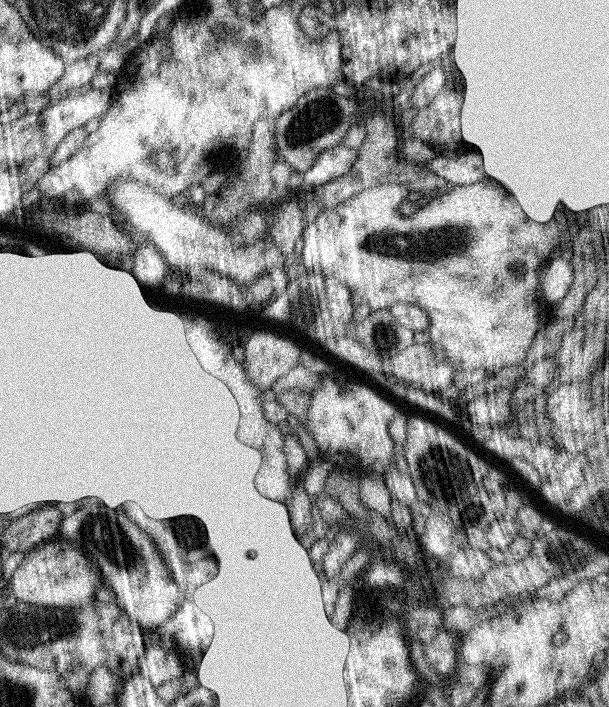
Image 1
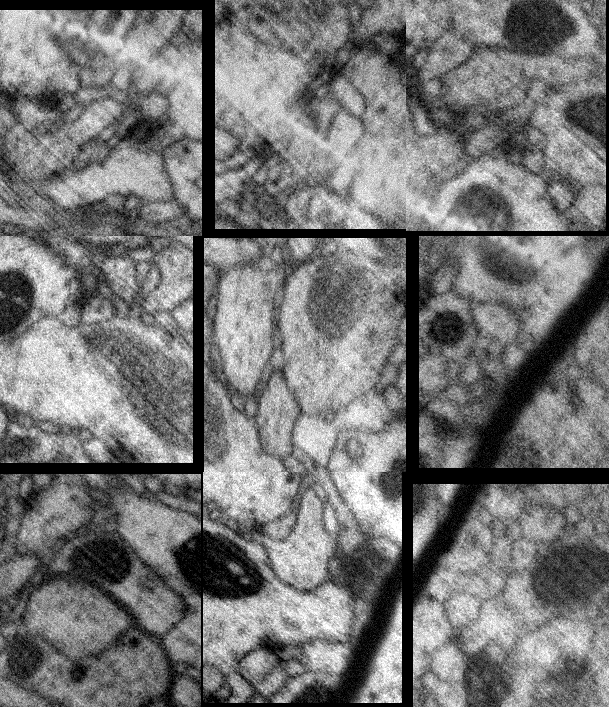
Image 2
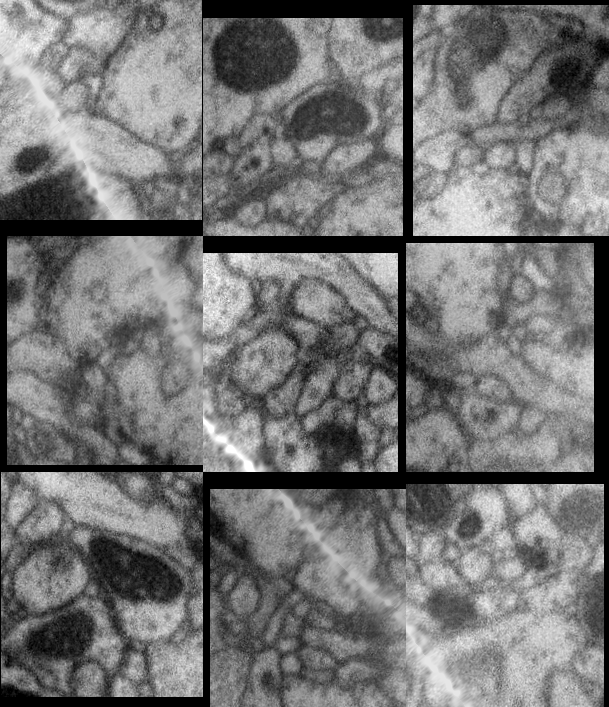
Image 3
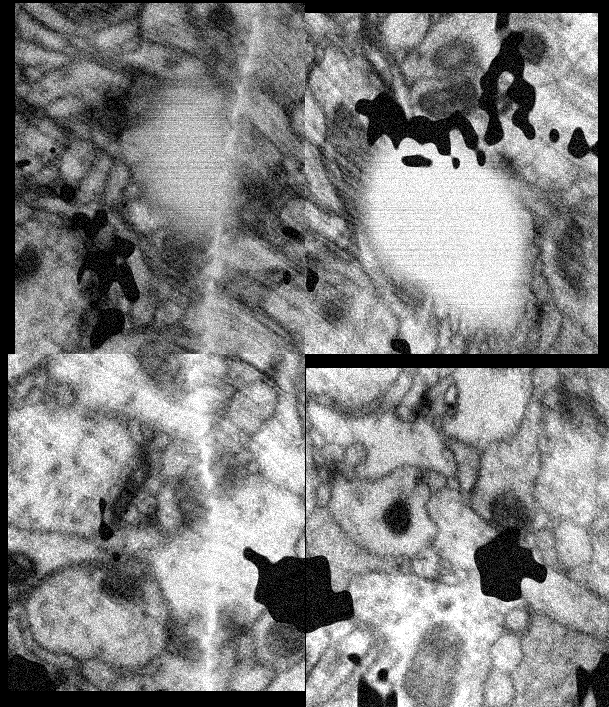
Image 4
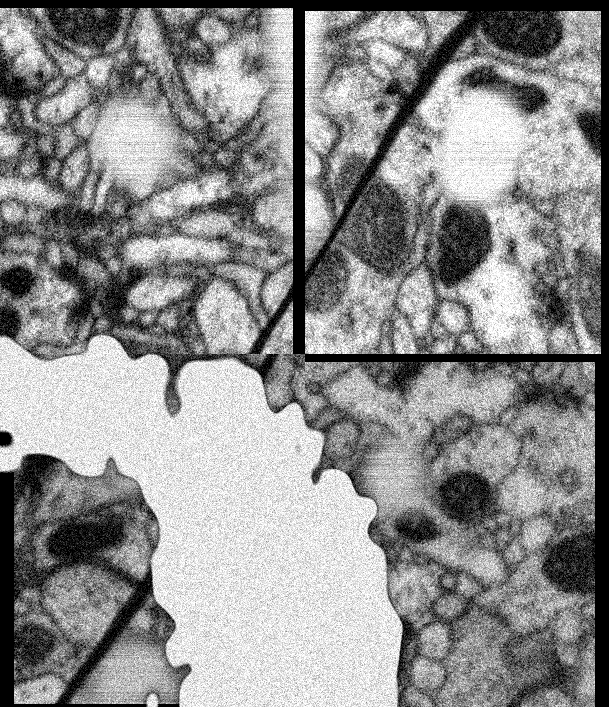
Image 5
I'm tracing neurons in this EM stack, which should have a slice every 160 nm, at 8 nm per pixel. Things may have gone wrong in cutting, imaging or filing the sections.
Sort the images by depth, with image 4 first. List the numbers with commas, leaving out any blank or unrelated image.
4, 5, 2, 1, 3

